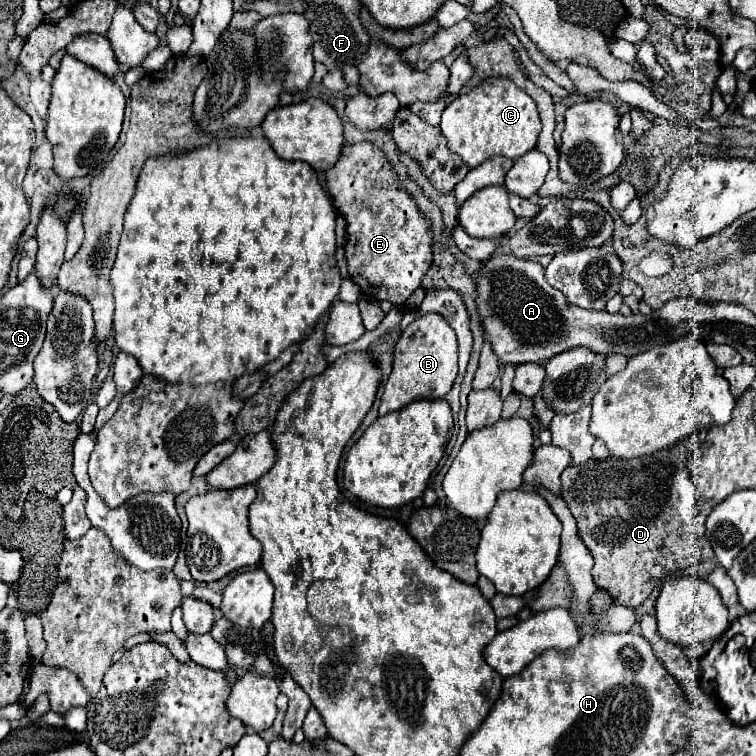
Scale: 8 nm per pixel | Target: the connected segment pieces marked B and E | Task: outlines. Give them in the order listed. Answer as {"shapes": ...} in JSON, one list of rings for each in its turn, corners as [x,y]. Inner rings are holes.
{"shapes":[[[[425,314],[413,324],[409,324],[397,344],[395,344],[395,360],[393,372],[385,384],[379,416],[387,412],[405,408],[415,400],[439,400],[447,396],[453,382],[457,378],[457,342],[455,332],[447,324],[447,320],[439,314]]],[[[369,144],[345,146],[341,158],[327,170],[327,184],[335,208],[347,222],[345,256],[351,280],[365,296],[401,306],[421,286],[431,266],[431,228],[415,202],[401,188],[383,152]]]]}

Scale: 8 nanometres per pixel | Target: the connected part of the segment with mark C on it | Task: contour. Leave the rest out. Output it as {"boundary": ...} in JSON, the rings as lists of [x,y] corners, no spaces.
{"boundary":[[[491,78],[469,94],[455,98],[443,110],[439,128],[447,138],[447,148],[461,156],[463,164],[475,168],[491,156],[505,156],[509,160],[525,156],[537,146],[541,120],[537,106],[529,94],[519,90],[513,82]]]}

